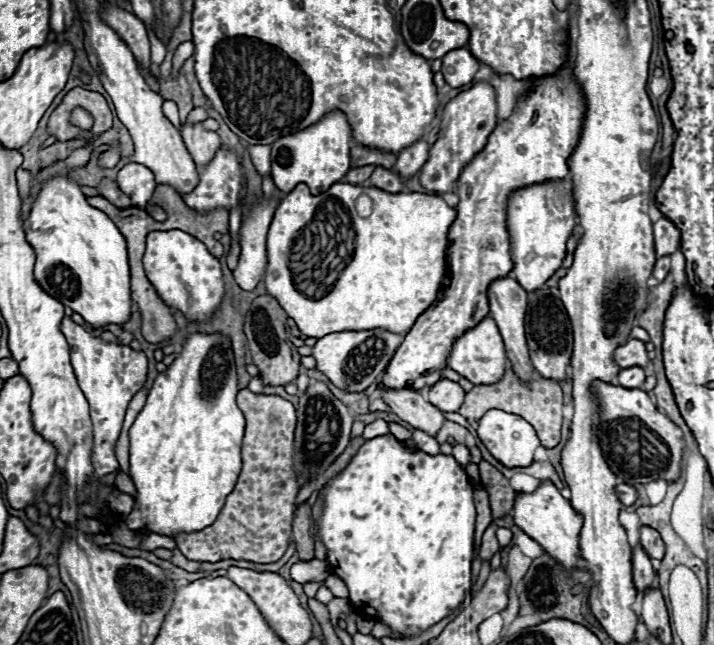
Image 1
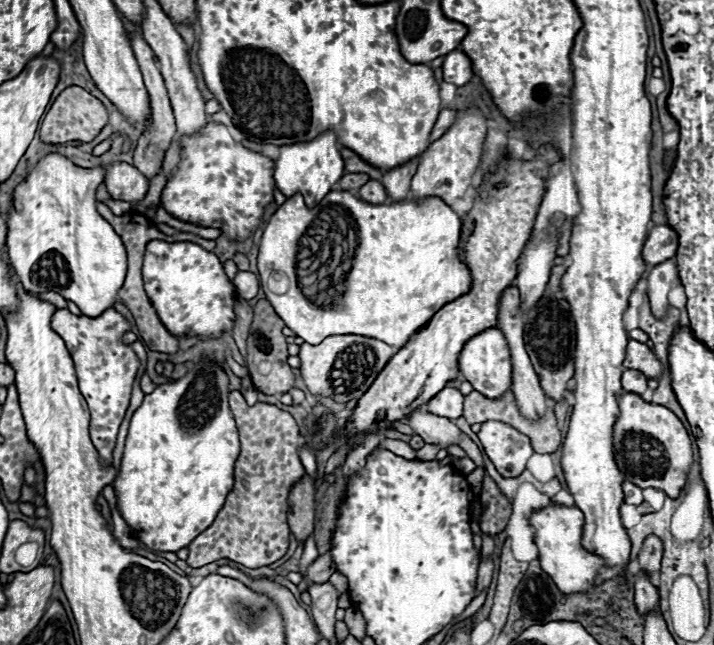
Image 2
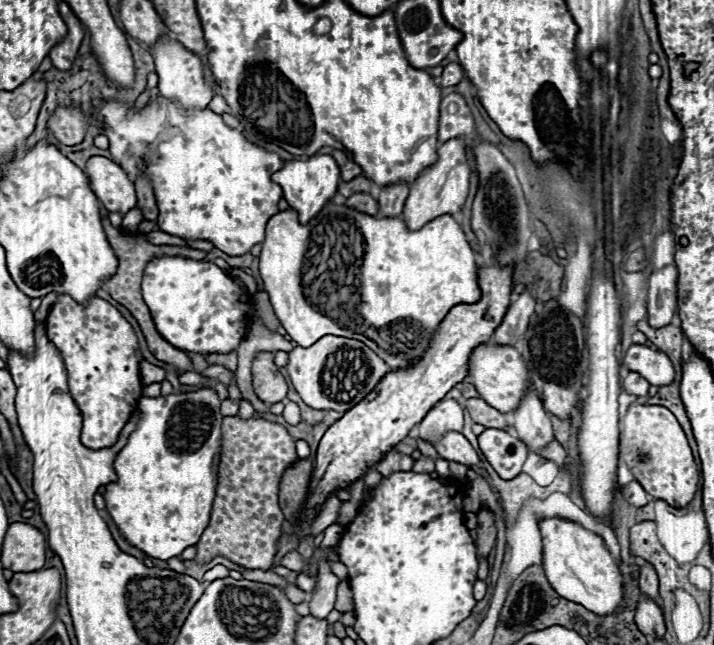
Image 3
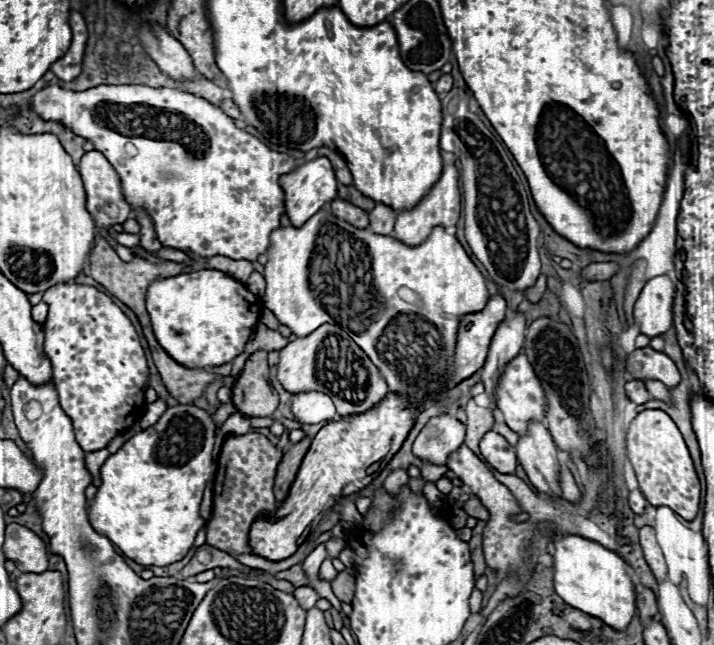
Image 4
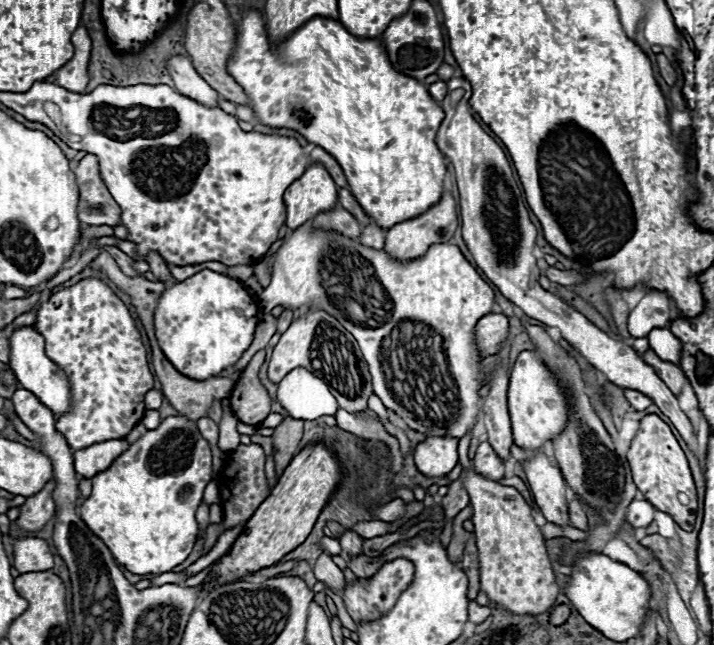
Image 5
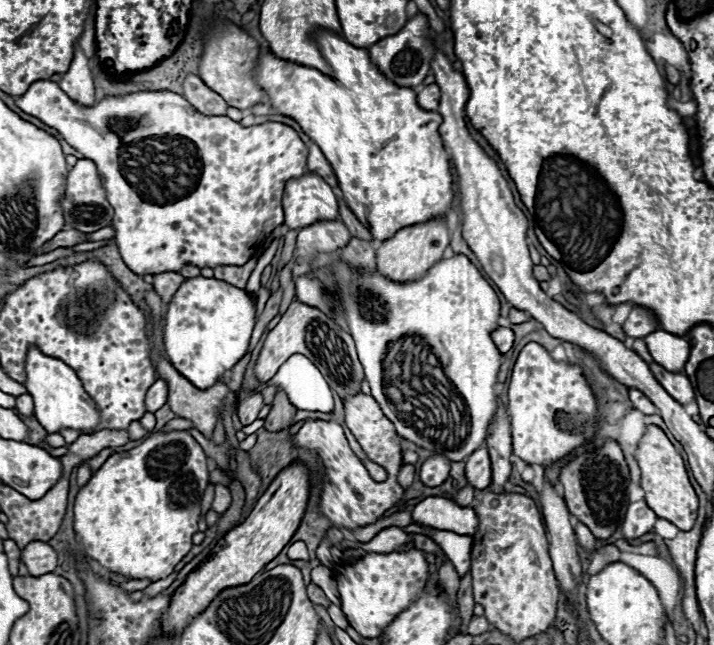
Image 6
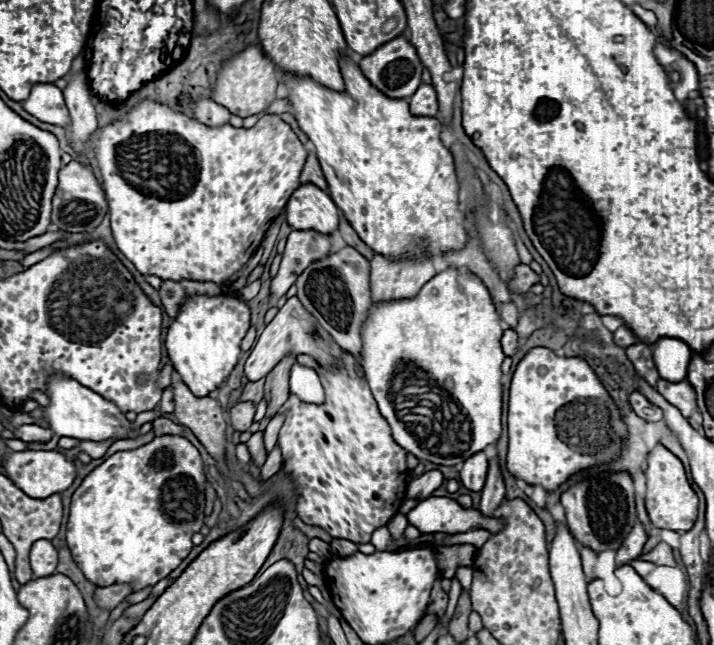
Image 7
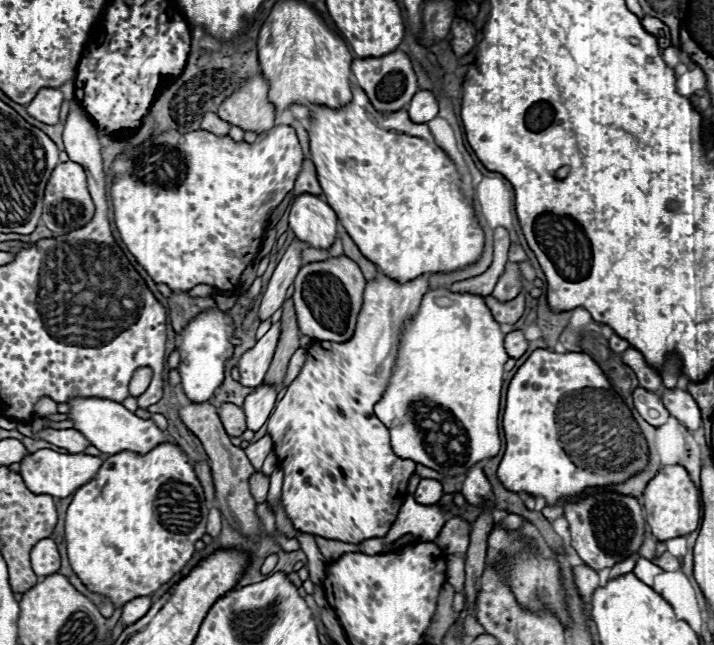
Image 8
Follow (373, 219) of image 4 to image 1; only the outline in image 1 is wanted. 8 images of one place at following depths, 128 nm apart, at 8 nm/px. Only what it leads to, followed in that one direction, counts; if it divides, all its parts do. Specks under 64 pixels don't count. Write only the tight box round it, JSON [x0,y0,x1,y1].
[394,140,430,182]

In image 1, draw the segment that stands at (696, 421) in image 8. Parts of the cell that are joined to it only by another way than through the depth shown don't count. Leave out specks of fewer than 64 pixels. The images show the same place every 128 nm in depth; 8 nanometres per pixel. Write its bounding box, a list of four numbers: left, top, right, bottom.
[614,340,650,368]

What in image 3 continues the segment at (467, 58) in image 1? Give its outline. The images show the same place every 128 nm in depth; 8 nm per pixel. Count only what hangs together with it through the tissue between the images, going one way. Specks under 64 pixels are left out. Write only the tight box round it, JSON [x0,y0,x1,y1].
[440,62,464,88]

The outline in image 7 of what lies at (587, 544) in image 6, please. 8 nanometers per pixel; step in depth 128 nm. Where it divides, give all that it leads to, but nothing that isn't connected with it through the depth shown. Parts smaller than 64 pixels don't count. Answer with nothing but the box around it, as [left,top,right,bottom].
[578,548,596,582]

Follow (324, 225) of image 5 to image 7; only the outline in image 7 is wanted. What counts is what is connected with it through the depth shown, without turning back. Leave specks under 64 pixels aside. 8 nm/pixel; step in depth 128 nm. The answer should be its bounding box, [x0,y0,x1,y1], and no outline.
[270,230,332,298]

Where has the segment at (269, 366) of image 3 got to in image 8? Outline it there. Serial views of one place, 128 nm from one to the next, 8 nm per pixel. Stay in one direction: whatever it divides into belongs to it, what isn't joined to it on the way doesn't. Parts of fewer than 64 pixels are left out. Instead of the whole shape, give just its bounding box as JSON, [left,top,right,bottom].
[218,402,246,436]

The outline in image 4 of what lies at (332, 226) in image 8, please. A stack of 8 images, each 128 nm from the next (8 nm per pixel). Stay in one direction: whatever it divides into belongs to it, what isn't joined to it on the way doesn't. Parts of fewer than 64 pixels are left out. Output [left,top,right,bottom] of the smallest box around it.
[280,156,338,228]

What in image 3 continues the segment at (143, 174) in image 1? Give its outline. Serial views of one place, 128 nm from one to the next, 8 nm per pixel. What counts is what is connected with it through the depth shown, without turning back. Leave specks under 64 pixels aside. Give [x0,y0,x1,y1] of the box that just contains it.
[86,156,136,214]

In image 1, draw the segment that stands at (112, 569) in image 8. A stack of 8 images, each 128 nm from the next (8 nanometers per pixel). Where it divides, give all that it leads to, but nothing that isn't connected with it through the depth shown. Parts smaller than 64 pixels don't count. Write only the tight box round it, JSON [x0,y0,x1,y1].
[126,334,244,538]

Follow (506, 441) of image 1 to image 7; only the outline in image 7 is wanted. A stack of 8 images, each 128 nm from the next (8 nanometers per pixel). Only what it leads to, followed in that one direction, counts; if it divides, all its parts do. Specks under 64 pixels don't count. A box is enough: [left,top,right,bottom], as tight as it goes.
[460,452,488,492]

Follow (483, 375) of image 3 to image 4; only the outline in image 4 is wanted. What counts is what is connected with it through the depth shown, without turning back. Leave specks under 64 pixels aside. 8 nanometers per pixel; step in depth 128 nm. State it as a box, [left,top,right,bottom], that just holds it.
[496,354,546,434]

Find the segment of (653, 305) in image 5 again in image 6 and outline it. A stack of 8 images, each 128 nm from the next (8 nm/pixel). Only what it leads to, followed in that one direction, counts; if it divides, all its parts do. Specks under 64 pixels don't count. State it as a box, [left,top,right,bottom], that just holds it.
[622,308,658,338]

